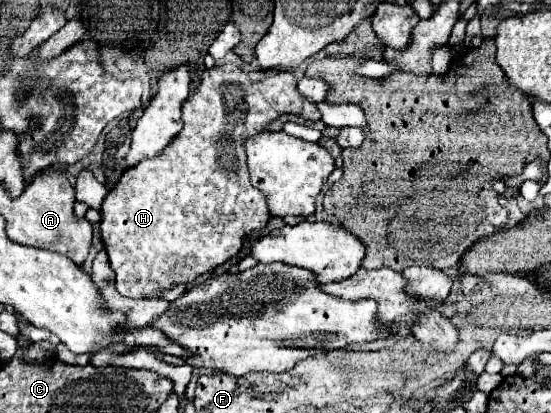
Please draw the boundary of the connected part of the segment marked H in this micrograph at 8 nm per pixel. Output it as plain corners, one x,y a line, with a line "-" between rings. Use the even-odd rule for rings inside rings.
221,64
203,72
201,86
195,94
189,94
181,106
181,134
177,134
177,138
157,158
141,160
137,166
125,170
101,206
101,238
105,242
111,268
117,274
119,294
141,298
155,296
171,284
193,284
197,276
233,258
243,246
243,236
267,224
269,210
265,196
249,182
243,142
245,138
263,132
265,124
281,114
297,114
307,120
319,120
315,102
305,100
297,92
297,80
291,72
281,70
261,82
251,82
249,76
235,64

